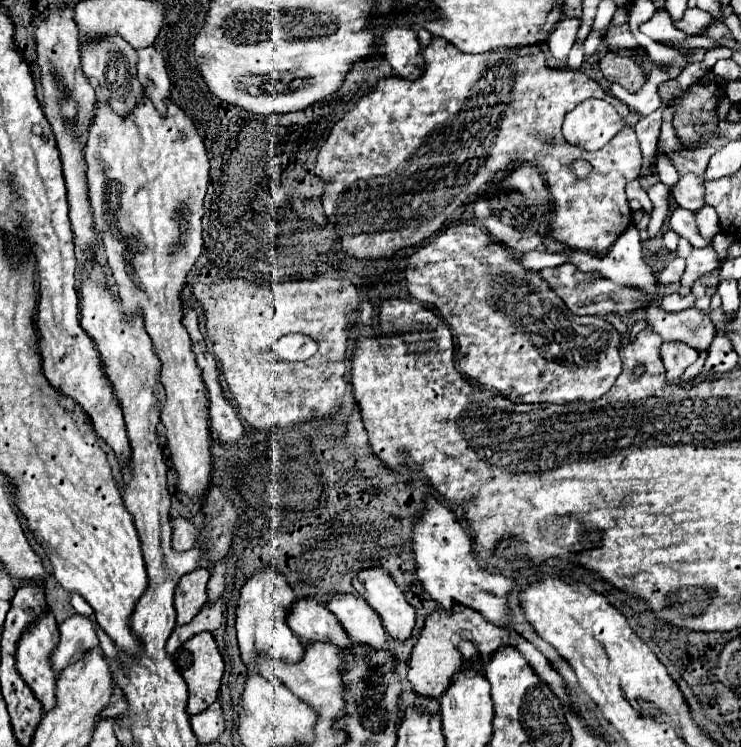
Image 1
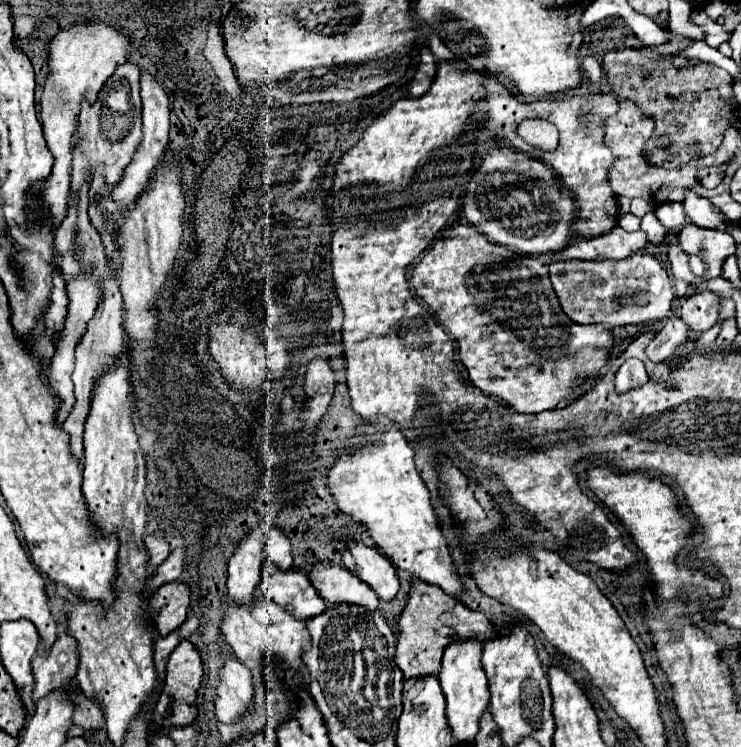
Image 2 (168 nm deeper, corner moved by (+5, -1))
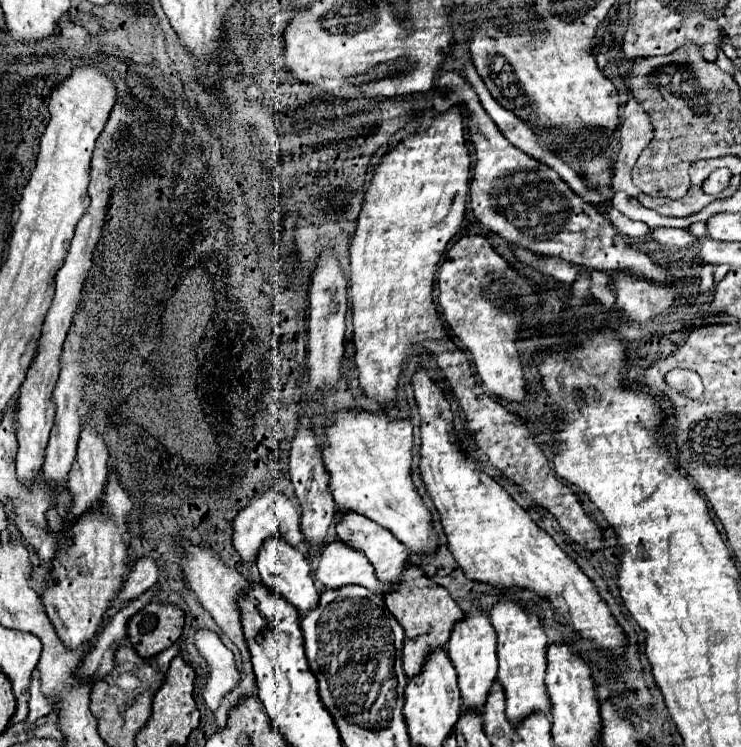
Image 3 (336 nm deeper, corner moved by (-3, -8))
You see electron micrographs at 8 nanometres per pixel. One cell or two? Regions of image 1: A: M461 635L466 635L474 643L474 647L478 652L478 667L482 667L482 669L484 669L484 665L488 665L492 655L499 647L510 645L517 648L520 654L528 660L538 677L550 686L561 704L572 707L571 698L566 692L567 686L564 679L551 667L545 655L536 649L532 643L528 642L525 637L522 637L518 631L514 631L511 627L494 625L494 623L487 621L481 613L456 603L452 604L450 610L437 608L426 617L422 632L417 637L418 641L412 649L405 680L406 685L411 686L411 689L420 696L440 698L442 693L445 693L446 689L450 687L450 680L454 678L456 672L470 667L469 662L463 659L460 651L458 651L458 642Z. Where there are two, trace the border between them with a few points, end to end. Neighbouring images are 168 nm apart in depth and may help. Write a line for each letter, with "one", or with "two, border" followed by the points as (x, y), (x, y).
A: one

